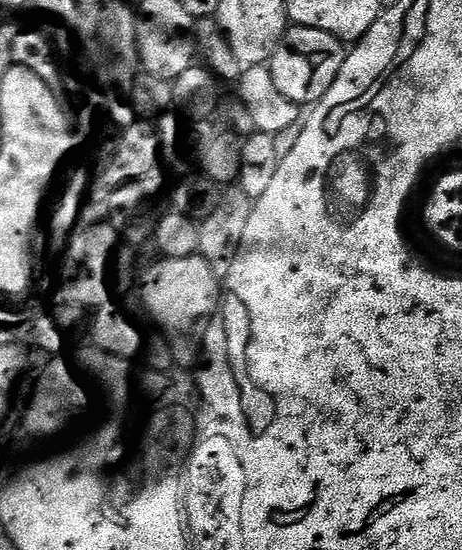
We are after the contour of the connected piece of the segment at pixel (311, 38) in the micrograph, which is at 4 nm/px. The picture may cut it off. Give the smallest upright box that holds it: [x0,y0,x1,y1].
[268,25,347,107]

